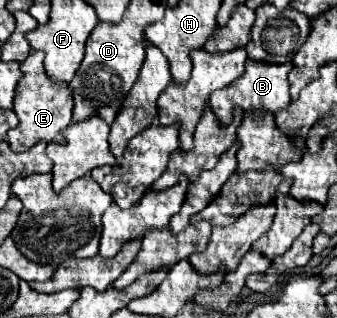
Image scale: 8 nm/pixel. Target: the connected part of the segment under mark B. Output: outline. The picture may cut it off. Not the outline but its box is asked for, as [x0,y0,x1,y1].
[210,60,294,124]

